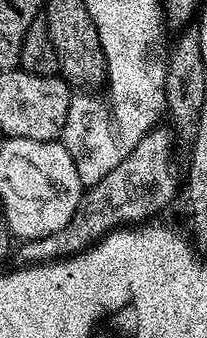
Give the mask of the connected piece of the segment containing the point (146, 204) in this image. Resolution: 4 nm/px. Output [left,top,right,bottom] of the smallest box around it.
[16,127,178,265]

